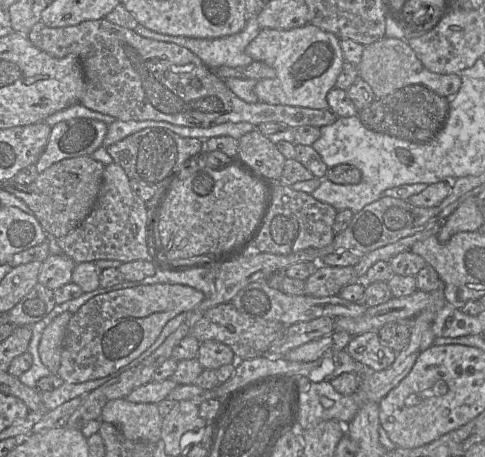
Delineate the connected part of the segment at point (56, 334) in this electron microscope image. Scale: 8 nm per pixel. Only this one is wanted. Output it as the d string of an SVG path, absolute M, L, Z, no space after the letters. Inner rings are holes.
M63 312L43 331L39 344L39 354L42 363L52 374L58 374L66 328L73 314L71 312Z

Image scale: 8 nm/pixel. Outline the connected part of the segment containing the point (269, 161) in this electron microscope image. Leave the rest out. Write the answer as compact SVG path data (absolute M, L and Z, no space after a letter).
M255 129L238 140L238 155L257 172L280 181L286 159L276 145L258 130Z

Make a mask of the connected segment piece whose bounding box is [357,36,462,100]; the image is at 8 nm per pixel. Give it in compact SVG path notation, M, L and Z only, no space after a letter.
M386 36L364 46L357 70L358 75L372 88L374 100L383 99L407 86L422 86L439 96L454 96L462 83L461 77L457 73L438 74L425 68L405 39L388 38Z

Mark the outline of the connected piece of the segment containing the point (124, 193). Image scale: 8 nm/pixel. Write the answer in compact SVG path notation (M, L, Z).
M115 162L105 166L100 192L92 211L77 228L57 239L57 245L76 264L96 260L115 260L121 263L135 260L150 261L147 248L150 209L147 209L146 202L133 192L129 181L123 168Z

